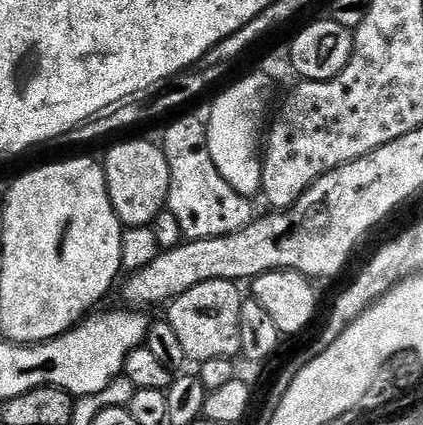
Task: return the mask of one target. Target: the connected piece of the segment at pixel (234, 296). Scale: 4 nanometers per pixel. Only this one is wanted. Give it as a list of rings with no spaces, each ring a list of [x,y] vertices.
[[[210,281],[201,283],[189,291],[185,291],[180,297],[170,302],[166,320],[171,322],[173,331],[177,336],[185,355],[192,362],[202,363],[207,360],[221,360],[223,358],[235,359],[241,353],[241,307],[245,300],[244,294],[239,294],[240,286],[233,281]]]

